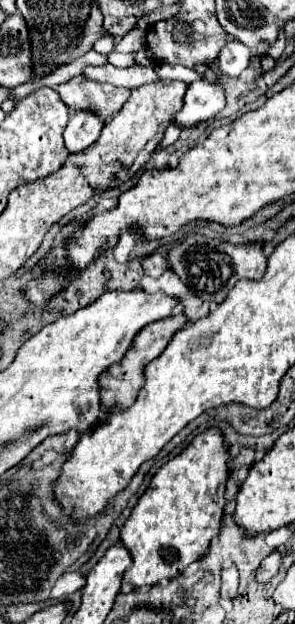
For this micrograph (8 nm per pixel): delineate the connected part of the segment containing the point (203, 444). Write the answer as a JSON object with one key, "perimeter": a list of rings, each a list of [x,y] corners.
{"perimeter":[[[209,428],[175,458],[165,462],[153,476],[145,494],[137,500],[131,516],[121,528],[121,542],[133,562],[123,582],[133,588],[155,586],[163,578],[179,576],[191,562],[201,560],[209,542],[219,534],[223,516],[223,490],[229,478],[229,454],[217,428]]]}

